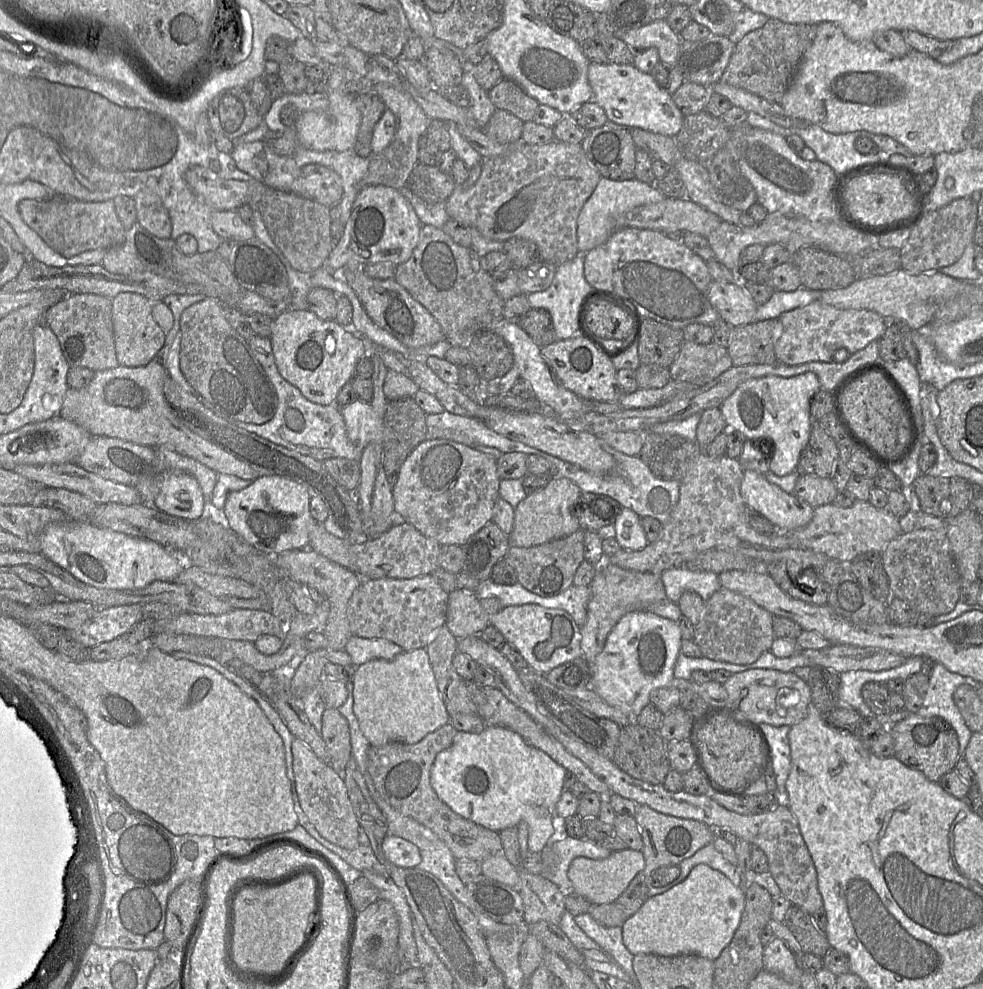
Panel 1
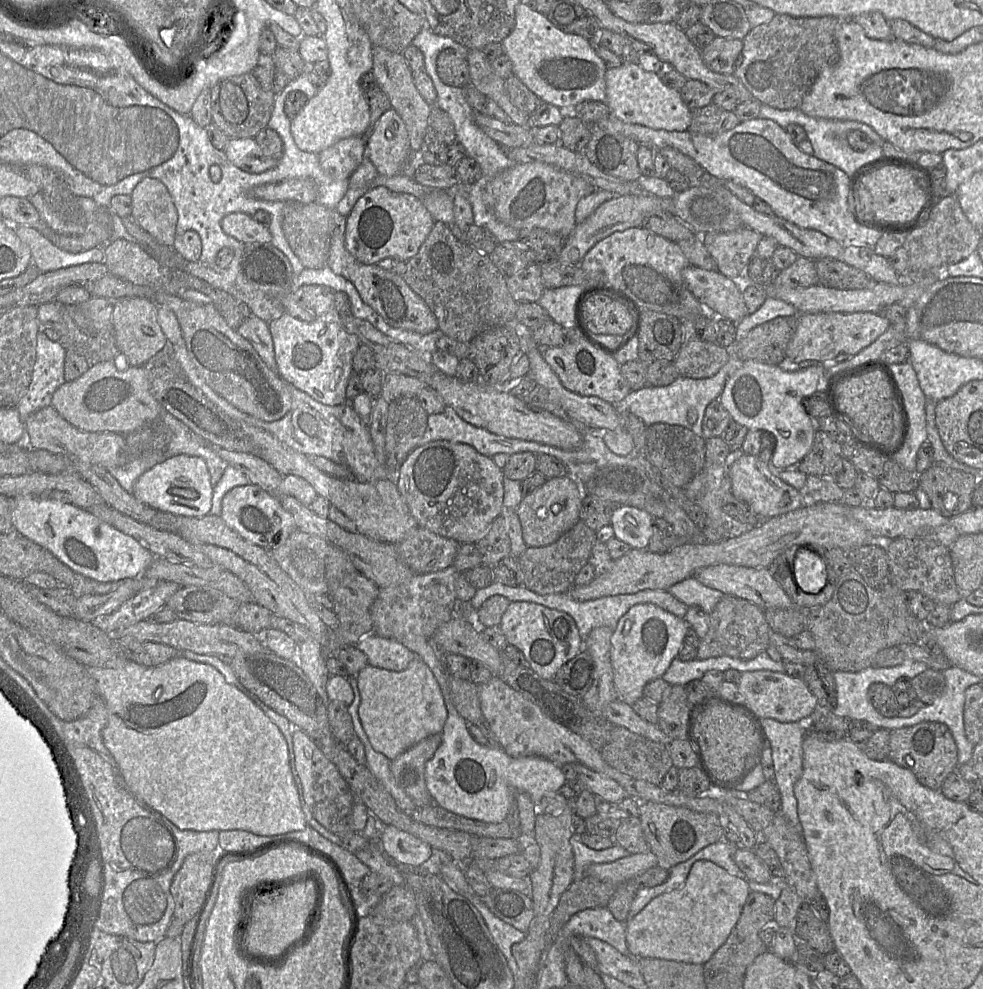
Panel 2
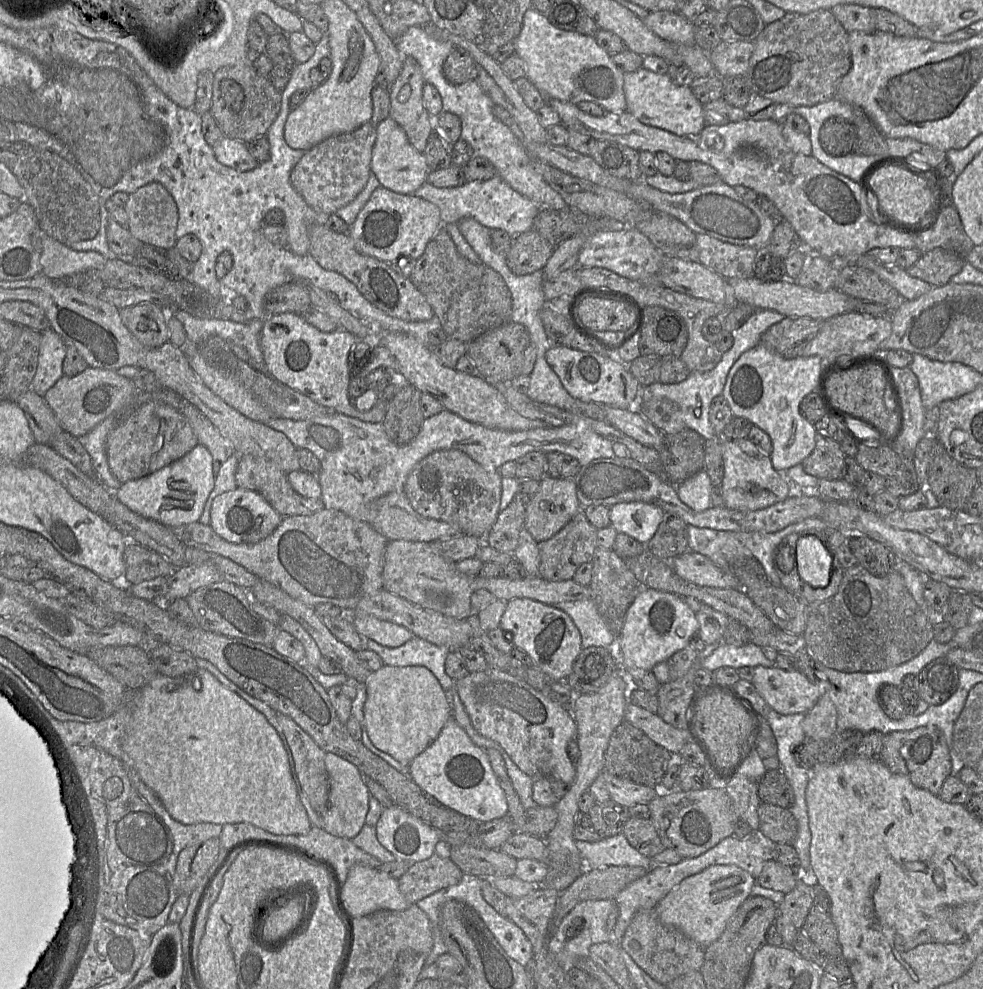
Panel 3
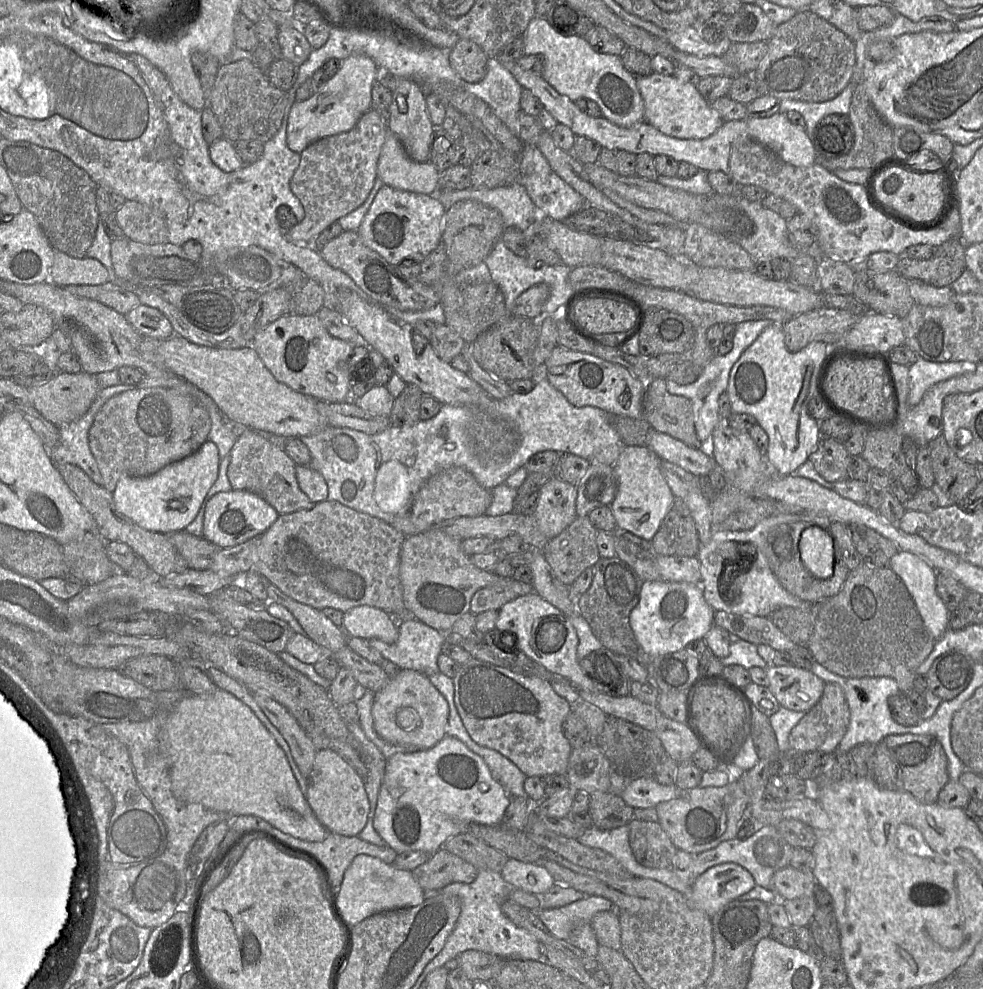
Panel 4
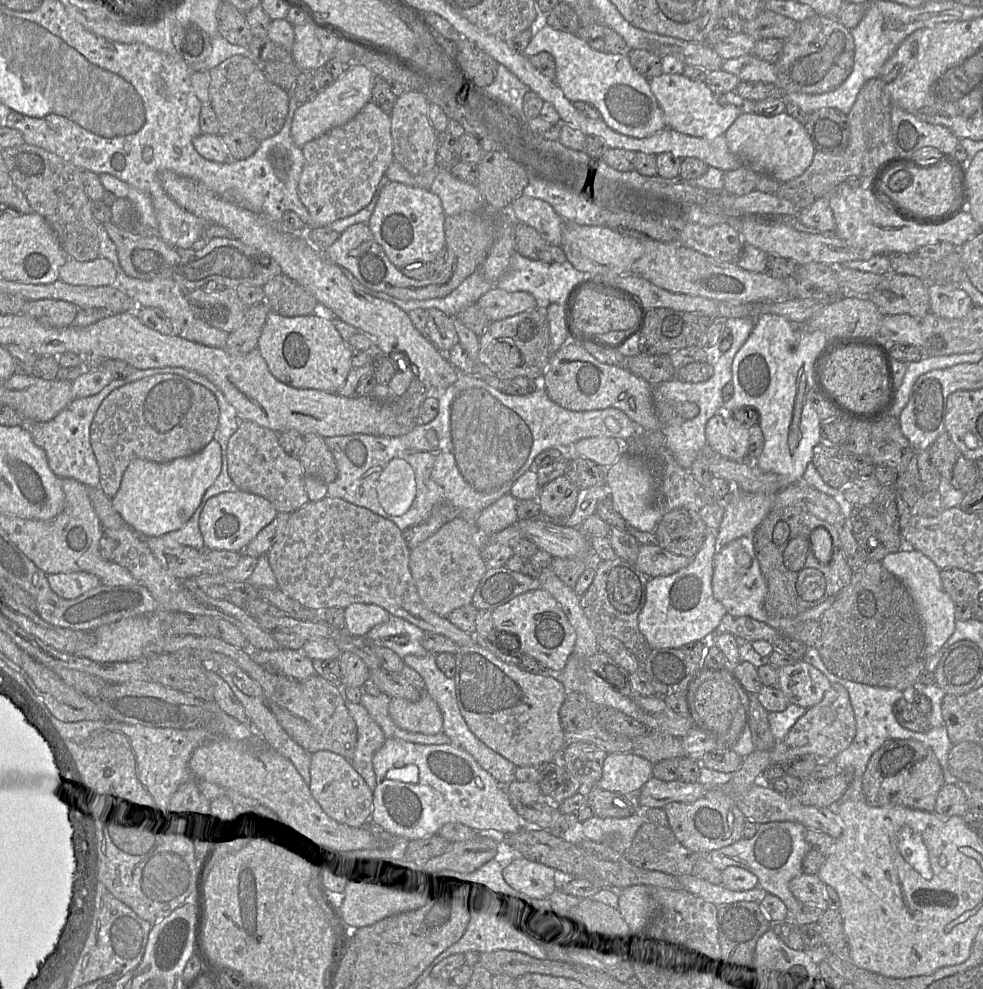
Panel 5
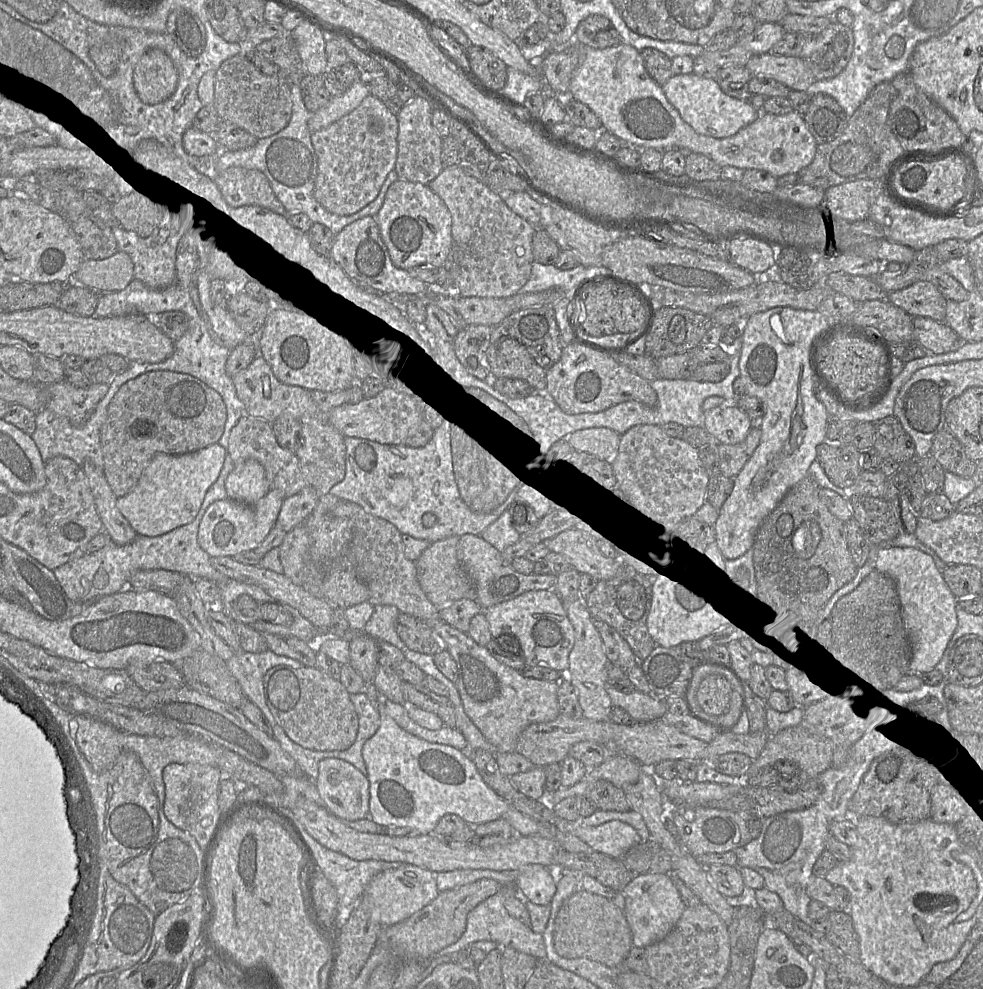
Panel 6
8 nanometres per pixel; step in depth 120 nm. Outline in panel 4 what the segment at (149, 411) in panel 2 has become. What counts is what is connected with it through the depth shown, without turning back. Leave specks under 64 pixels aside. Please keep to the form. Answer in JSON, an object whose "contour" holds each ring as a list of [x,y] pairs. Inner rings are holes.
{"contour":[[[56,372],[47,382],[39,386],[28,388],[34,408],[48,421],[60,426],[82,417],[90,408],[100,387],[95,375],[87,372],[70,374]]]}

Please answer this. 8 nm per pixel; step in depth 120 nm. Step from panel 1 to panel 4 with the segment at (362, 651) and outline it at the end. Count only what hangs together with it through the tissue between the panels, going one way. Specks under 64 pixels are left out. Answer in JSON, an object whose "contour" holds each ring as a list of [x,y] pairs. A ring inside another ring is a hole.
{"contour":[[[401,619],[398,622],[399,638],[394,644],[387,644],[377,638],[369,639],[384,659],[401,669],[412,669],[426,676],[440,672],[437,659],[442,653],[446,633],[425,624],[418,619]]]}

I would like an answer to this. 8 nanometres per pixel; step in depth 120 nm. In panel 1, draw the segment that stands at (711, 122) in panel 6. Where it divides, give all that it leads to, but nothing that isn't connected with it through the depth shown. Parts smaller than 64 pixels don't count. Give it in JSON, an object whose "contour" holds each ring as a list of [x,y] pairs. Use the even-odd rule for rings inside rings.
{"contour":[[[590,62],[588,82],[593,91],[593,101],[602,107],[609,121],[627,128],[640,128],[653,133],[675,137],[680,131],[684,116],[672,99],[672,95],[662,89],[649,72],[642,72],[633,64],[607,62],[598,64]]]}

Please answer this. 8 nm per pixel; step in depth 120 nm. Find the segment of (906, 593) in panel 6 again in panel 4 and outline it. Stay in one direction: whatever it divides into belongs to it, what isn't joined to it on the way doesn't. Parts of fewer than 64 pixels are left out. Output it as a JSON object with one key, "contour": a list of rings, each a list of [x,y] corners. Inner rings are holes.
{"contour":[[[898,551],[888,565],[904,582],[935,640],[948,629],[949,610],[936,592],[937,572],[919,556]]]}

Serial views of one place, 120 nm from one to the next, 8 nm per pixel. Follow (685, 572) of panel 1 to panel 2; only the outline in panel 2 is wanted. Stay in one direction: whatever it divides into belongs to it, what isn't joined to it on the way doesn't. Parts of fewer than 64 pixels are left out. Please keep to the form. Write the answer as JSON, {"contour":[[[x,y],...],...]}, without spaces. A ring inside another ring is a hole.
{"contour":[[[694,576],[677,582],[668,591],[688,607],[699,607],[708,614],[724,596],[720,591],[703,585]]]}

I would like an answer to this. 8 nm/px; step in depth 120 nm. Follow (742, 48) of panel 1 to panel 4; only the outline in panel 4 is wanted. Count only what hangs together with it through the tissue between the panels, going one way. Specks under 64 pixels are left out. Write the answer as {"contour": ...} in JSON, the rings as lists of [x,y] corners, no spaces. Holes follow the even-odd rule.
{"contour":[[[809,9],[798,11],[790,20],[778,25],[767,44],[766,55],[752,73],[762,88],[763,95],[770,95],[779,100],[824,102],[840,94],[852,79],[856,63],[854,41],[836,26]]]}

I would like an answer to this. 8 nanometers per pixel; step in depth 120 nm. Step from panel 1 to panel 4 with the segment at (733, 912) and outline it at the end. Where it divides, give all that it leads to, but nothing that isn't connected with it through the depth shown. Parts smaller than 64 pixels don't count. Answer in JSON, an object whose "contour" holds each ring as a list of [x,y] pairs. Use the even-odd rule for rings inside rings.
{"contour":[[[722,863],[702,873],[692,884],[688,897],[696,908],[712,917],[755,885],[753,876],[744,867]]]}

